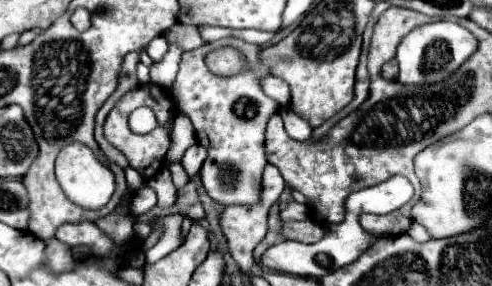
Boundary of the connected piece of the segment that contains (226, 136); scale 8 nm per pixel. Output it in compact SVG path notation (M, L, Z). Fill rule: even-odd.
M221 39L205 47L185 51L179 63L179 73L173 83L175 107L185 113L197 135L197 143L207 149L207 159L201 167L201 181L207 195L221 205L257 205L261 201L261 175L265 159L265 127L279 103L267 97L259 87L259 75L269 75L259 63L259 45L249 45L239 39ZM221 47L237 47L247 61L247 69L233 77L219 77L205 65L207 53Z

